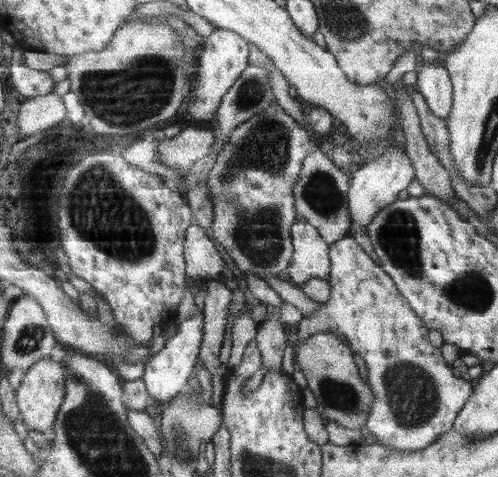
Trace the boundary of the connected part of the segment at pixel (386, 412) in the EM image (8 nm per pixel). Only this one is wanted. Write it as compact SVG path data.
M345 236L343 238L338 238L335 242L332 242L330 245L328 245L328 259L330 260L330 271L327 277L327 282L328 285L330 286L330 295L327 300L325 300L322 303L322 306L320 306L317 310L314 310L313 314L310 314L309 316L302 317L302 319L296 324L296 329L297 329L297 338L298 340L295 342L295 344L299 343L299 341L304 340L304 338L307 338L308 336L311 336L312 334L315 333L333 333L337 332L339 334L343 334L345 336L345 340L349 342L348 348L352 350L352 352L356 352L357 355L359 355L362 359L363 362L367 368L367 381L366 383L369 385L370 391L371 391L371 405L369 405L369 413L367 413L367 419L365 419L365 428L367 428L367 431L369 434L371 434L374 437L374 440L377 444L381 446L387 446L388 448L391 447L392 449L395 450L400 450L401 452L403 451L414 451L414 450L419 450L422 448L425 448L425 446L430 446L432 443L435 442L435 440L443 434L443 432L446 432L447 430L451 429L453 420L455 419L455 416L459 413L459 410L463 408L465 405L466 400L469 398L471 395L471 387L472 387L472 381L468 379L467 377L463 376L461 378L457 378L453 376L451 373L451 367L449 364L447 364L442 357L442 354L440 353L439 348L431 346L429 343L429 339L427 339L427 332L428 328L423 324L423 321L414 314L414 312L411 310L411 307L407 304L407 301L404 300L403 296L399 294L399 291L396 289L396 286L394 285L394 282L383 272L383 269L379 266L379 264L376 263L374 259L370 257L358 244L353 240L353 237L351 236Z

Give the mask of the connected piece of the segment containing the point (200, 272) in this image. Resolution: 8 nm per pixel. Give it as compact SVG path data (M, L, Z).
M197 224L189 225L185 230L185 272L191 275L192 280L208 278L221 280L223 261L213 247L211 240L205 235L204 229Z

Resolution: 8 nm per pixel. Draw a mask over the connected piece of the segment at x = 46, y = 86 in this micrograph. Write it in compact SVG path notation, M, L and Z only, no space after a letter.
M17 44L13 46L12 52L10 79L20 94L28 99L52 93L55 82L51 74L48 71L37 71L25 66L23 52Z

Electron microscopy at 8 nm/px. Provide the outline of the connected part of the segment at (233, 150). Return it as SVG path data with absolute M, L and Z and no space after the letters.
M272 102L262 113L256 114L254 117L248 118L241 125L236 126L235 130L231 132L231 134L228 134L227 141L221 145L220 151L216 154L213 167L208 172L207 179L205 180L205 184L208 188L207 196L209 196L209 202L213 205L212 221L210 224L211 236L213 236L213 240L217 240L217 242L223 246L229 258L231 258L231 262L235 264L237 270L240 270L241 273L259 277L262 276L262 274L276 275L279 274L281 270L287 268L292 255L290 226L297 222L293 206L293 202L295 201L293 201L293 195L291 195L291 192L293 192L292 184L298 179L302 160L307 156L310 148L311 140L309 140L306 130L300 127L299 123L295 122L294 118L285 114L277 103Z

